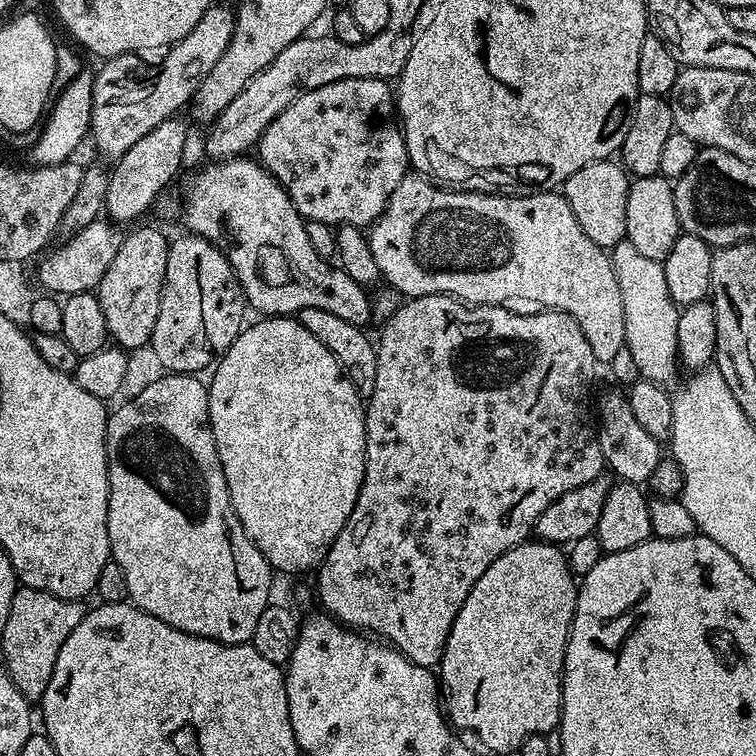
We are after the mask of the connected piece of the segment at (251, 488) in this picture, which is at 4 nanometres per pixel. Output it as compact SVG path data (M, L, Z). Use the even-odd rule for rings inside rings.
M270 316L260 318L257 324L249 323L239 332L236 341L229 346L227 352L220 357L211 373L212 380L208 384L208 421L214 434L214 442L218 450L218 458L222 462L222 474L226 474L226 486L230 490L230 502L242 522L242 530L258 546L258 550L266 558L266 562L277 573L308 572L322 563L324 555L330 550L334 538L346 526L350 514L354 510L354 502L358 502L358 490L364 477L364 451L366 450L366 426L364 425L365 401L356 393L356 388L348 381L344 369L340 367L338 358L300 324L299 319L291 316Z

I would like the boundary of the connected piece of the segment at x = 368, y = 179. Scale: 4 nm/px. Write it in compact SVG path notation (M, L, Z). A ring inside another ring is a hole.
M350 78L302 94L266 126L258 145L258 159L286 189L297 214L305 221L313 225L353 224L358 229L367 229L384 213L390 194L398 190L398 182L410 172L404 133L396 115L393 85L387 80Z

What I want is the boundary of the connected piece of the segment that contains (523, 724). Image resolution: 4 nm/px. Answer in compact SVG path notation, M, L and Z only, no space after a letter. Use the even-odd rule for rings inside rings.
M539 538L529 539L523 544L506 550L506 554L502 554L502 558L495 560L490 566L490 570L486 570L486 574L482 574L482 578L478 578L478 582L474 582L470 594L466 594L466 602L462 602L462 606L454 618L454 626L446 638L444 653L438 665L438 683L442 693L442 708L446 713L448 723L452 725L453 729L459 730L461 733L473 732L492 752L515 753L524 739L531 735L551 733L551 728L553 731L559 725L564 655L568 645L568 631L572 629L577 591L578 580L568 564L567 555L557 545L546 544Z

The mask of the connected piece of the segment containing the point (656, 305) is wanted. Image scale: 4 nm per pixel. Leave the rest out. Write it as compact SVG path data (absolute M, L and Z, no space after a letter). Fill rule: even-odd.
M623 239L611 249L612 269L618 278L618 290L622 290L622 306L626 318L626 338L624 348L618 350L617 357L610 366L610 372L624 386L631 386L637 380L668 382L678 369L676 355L676 335L678 334L677 305L672 303L670 290L666 290L666 274L661 261L646 258L636 247Z

